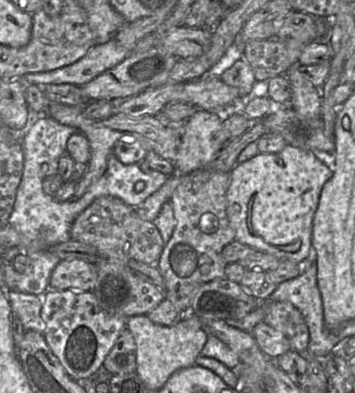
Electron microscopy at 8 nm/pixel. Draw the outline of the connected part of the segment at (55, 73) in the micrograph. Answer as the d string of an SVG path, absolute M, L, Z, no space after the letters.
M115 38L104 44L96 44L77 62L48 72L29 73L24 82L35 85L74 84L82 86L106 70L114 68L130 54Z

